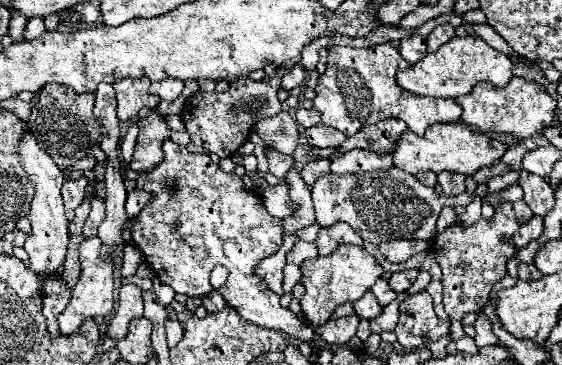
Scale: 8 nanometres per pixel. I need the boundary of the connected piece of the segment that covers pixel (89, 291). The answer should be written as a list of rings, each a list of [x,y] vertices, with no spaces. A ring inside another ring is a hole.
[[[92,237],[80,243],[80,263],[82,263],[82,273],[80,279],[76,283],[76,287],[72,289],[72,297],[66,305],[66,309],[58,315],[58,323],[60,323],[60,333],[62,335],[70,335],[76,333],[80,329],[80,325],[84,323],[84,319],[88,317],[98,317],[98,315],[110,315],[112,307],[114,307],[114,265],[110,259],[100,259],[100,239]]]

